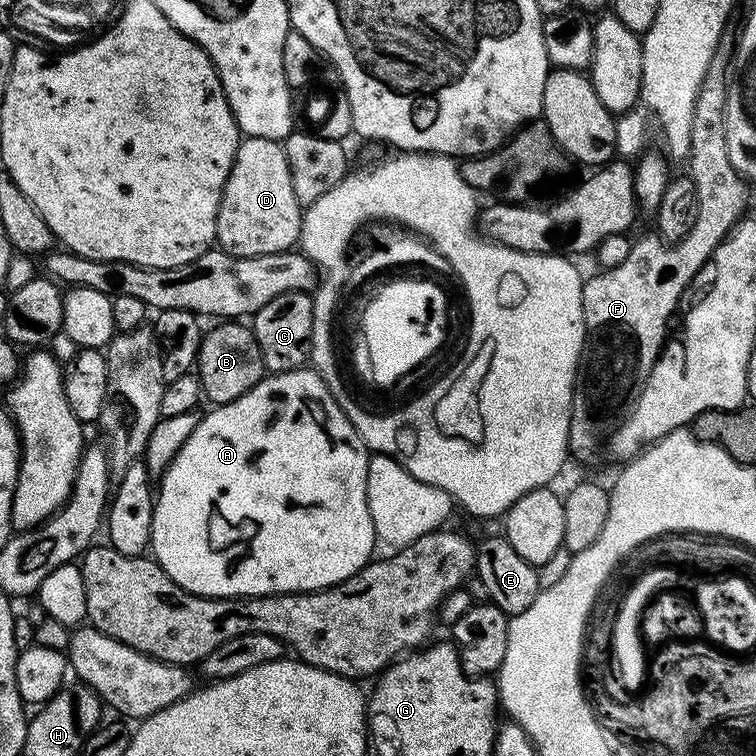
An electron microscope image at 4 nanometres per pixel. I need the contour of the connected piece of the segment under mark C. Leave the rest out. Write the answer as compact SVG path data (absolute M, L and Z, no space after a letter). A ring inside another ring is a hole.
M287 292L270 298L262 310L251 317L250 327L258 342L262 362L269 373L289 372L303 368L309 363L311 352L311 330L314 325L313 297L307 292Z

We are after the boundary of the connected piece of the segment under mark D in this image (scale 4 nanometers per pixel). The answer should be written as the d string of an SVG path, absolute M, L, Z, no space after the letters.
M253 136L241 139L236 161L218 206L215 243L222 251L242 258L286 252L299 241L301 215L302 206L298 198L294 198L294 185L290 183L290 166L286 166L283 143Z

